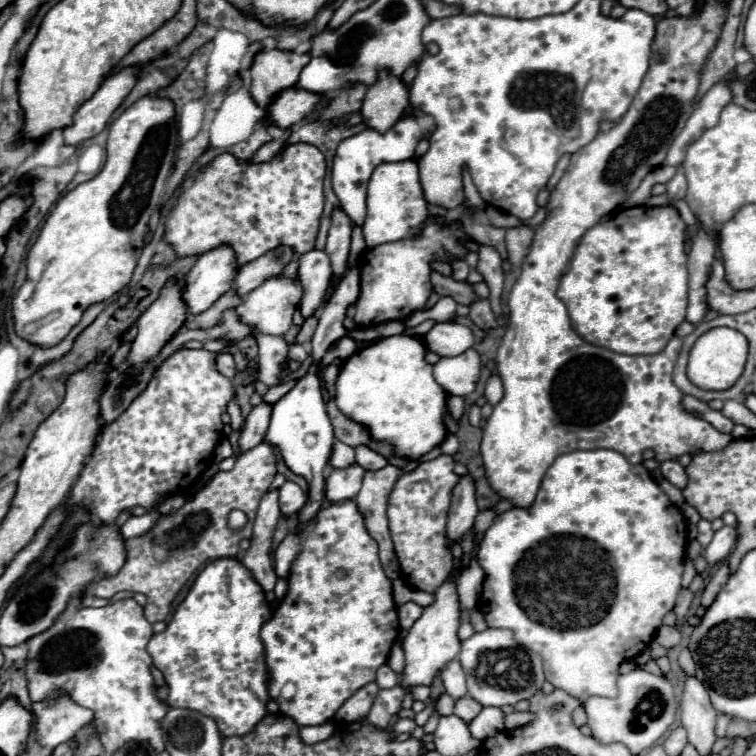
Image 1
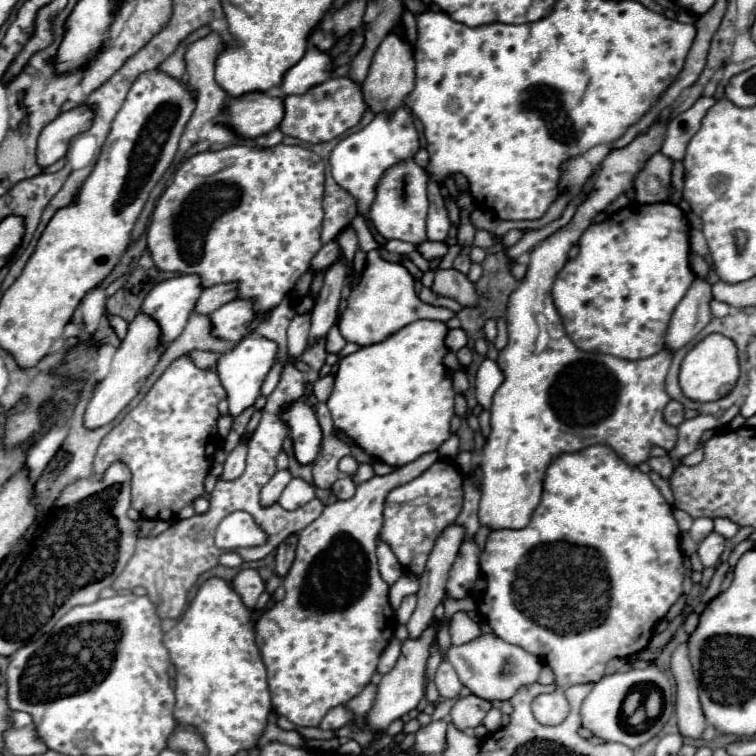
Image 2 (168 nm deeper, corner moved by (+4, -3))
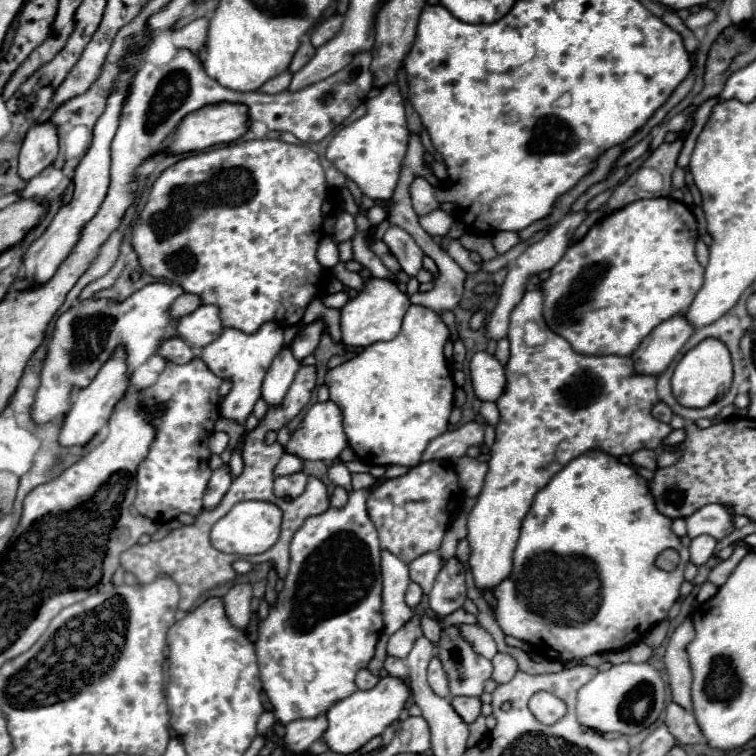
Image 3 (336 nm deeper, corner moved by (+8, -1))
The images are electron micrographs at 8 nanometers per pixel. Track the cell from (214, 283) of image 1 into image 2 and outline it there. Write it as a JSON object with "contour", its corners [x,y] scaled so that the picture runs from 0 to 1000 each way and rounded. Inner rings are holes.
{"contour":[[[235,364],[209,374],[193,390],[185,411],[212,430],[214,454],[228,454],[241,440],[265,388],[262,364]]]}

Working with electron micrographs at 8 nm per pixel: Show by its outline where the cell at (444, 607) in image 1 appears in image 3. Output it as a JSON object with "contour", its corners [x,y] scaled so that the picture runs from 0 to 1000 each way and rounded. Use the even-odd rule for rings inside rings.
{"contour":[[[505,896],[497,909],[489,914],[468,914],[463,922],[447,927],[439,938],[434,938],[434,964],[426,972],[426,978],[434,983],[437,993],[442,996],[468,996],[474,993],[484,980],[503,972],[519,954],[524,954],[537,935],[537,927],[542,922],[542,911],[534,898],[529,896]]]}

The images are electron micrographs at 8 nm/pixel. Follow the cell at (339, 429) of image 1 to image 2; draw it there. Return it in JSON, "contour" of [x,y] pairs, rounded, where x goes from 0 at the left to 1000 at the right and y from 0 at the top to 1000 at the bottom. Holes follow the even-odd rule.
{"contour":[[[429,496],[423,499],[418,507],[414,507],[411,511],[405,509],[405,517],[409,517],[413,513],[415,522],[421,525],[423,533],[431,533],[437,520],[439,520],[439,507],[442,507],[442,499],[439,496]]]}

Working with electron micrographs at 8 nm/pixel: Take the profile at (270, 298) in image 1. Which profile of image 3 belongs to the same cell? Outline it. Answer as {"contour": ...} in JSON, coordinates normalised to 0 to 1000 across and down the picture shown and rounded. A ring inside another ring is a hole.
{"contour":[[[267,403],[235,427],[235,443],[251,459],[272,459],[288,440],[294,440],[294,435],[296,430],[288,425],[288,409],[283,409],[283,403]]]}

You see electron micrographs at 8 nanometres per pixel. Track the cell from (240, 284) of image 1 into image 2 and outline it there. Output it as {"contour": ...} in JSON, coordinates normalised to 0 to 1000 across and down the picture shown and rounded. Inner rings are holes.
{"contour":[[[304,374],[267,382],[267,390],[257,403],[257,414],[278,417],[278,411],[286,411],[288,406],[294,406],[302,398],[310,398],[310,380],[304,380]]]}

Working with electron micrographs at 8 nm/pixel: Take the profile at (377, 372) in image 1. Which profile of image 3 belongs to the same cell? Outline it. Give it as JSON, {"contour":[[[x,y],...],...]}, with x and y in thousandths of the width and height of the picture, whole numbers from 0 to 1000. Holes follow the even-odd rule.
{"contour":[[[545,403],[534,417],[529,440],[519,451],[505,451],[487,456],[474,470],[458,480],[437,488],[431,493],[431,509],[437,515],[437,528],[452,541],[452,562],[463,591],[476,610],[487,615],[534,615],[548,618],[566,586],[593,570],[593,552],[598,544],[601,504],[587,475],[587,454],[595,438],[585,419],[563,406]]]}

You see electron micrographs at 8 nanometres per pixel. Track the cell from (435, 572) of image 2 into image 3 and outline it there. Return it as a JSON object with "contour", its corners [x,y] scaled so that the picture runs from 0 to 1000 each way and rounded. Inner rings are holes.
{"contour":[[[548,813],[542,819],[542,827],[534,827],[526,837],[516,840],[513,848],[513,866],[519,869],[537,869],[542,864],[542,858],[548,856],[548,848],[558,843],[558,827],[553,821],[553,813]]]}

